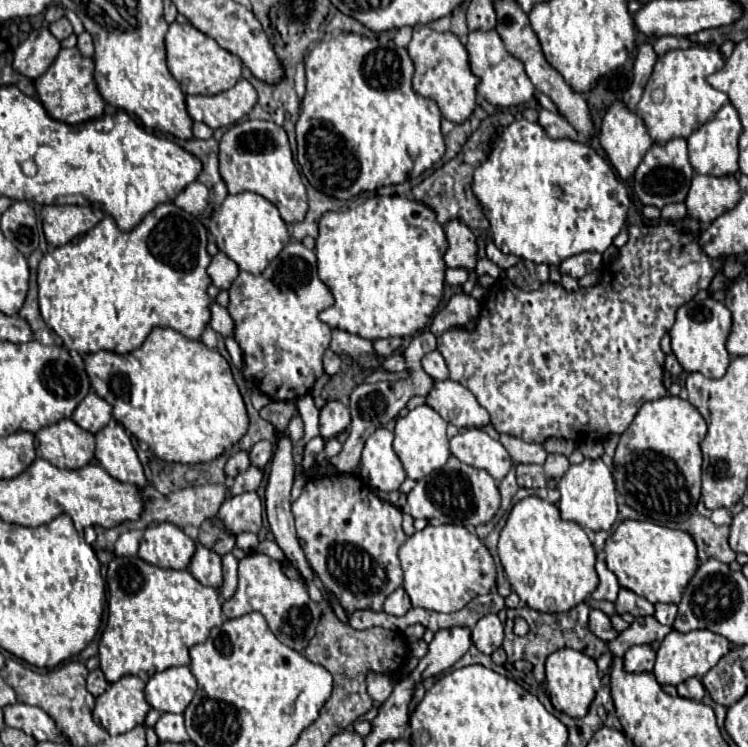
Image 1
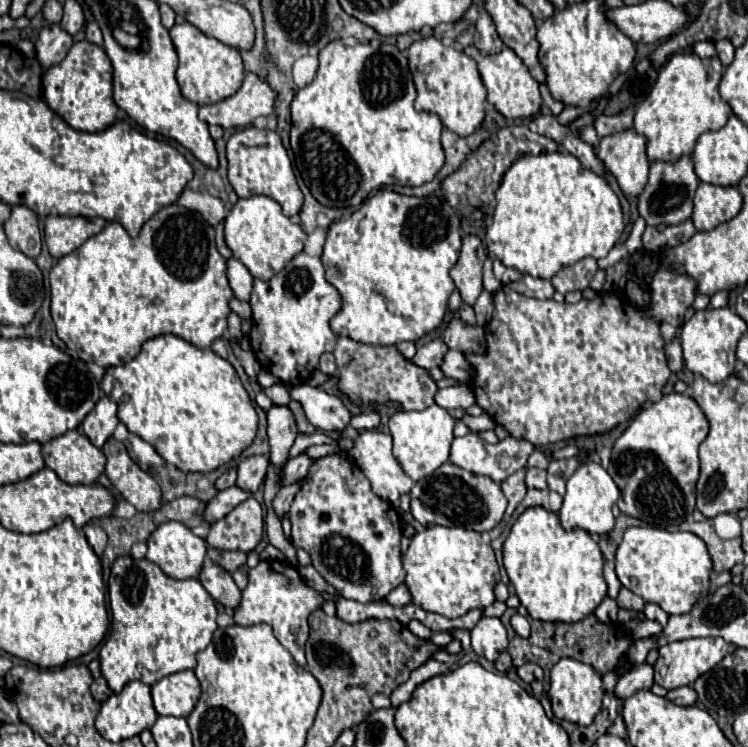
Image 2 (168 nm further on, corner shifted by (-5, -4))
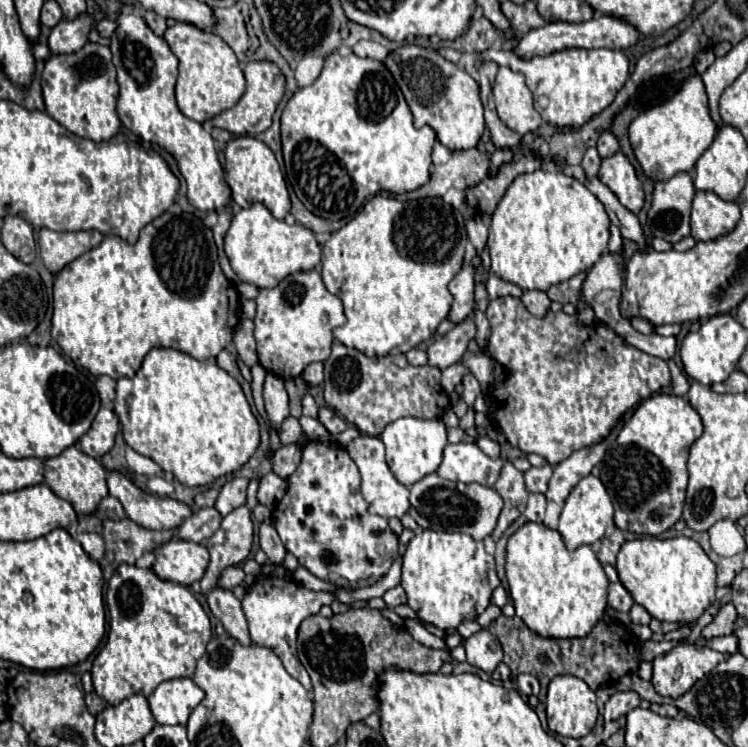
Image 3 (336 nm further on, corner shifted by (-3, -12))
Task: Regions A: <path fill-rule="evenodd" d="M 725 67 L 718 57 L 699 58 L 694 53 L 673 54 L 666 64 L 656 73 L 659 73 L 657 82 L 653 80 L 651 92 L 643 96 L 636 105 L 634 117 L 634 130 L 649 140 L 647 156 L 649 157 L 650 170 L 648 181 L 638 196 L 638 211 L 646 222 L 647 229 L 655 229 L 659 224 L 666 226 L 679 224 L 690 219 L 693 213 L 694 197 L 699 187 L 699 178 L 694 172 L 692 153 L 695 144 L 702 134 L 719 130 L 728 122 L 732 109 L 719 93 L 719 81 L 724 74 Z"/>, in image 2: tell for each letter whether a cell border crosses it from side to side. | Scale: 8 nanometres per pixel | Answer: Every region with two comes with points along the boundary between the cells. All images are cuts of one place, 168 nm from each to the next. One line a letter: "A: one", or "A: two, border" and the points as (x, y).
A: two, border (691, 155), (682, 153), (674, 160), (653, 160), (651, 162)

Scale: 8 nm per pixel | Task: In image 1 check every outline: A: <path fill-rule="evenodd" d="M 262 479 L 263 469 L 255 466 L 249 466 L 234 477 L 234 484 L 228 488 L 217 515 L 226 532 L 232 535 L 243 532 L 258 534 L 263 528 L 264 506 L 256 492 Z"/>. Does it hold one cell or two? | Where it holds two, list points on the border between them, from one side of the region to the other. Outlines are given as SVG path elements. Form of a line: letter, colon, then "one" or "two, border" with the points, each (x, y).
A: two, border (255, 491), (244, 491), (226, 499)

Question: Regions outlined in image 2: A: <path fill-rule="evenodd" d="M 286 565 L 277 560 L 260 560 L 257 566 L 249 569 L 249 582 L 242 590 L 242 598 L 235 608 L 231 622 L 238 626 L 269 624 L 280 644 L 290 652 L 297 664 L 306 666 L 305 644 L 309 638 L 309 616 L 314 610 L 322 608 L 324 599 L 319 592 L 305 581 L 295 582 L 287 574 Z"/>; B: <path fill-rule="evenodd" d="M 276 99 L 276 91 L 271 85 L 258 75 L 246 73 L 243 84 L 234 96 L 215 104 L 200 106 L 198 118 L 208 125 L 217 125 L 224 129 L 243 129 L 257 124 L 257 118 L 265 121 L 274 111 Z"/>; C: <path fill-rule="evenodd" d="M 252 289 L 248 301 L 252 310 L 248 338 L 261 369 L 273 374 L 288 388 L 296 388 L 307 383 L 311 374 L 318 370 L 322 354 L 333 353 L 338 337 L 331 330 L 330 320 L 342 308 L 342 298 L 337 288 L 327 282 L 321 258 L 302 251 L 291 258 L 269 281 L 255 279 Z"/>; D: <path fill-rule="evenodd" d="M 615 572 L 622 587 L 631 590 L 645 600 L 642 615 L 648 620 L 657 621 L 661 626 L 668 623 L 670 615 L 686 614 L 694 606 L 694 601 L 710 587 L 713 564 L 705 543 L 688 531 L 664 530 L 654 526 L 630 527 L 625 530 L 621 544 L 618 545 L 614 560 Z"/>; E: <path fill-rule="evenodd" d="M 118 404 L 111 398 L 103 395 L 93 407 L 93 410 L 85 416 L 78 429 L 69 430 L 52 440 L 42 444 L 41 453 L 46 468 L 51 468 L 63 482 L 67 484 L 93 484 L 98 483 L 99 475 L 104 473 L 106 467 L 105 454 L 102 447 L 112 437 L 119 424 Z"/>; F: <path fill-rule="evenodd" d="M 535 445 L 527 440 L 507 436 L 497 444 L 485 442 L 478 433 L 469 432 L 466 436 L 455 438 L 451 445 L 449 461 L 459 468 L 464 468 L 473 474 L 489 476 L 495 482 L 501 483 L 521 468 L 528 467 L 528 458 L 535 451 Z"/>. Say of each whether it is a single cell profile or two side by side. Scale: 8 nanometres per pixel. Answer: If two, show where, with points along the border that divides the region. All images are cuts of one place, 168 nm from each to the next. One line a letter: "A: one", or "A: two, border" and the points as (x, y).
A: one
B: one
C: one
D: two, border (646, 603), (657, 603), (670, 614)
E: two, border (78, 428), (89, 439), (101, 449)
F: one

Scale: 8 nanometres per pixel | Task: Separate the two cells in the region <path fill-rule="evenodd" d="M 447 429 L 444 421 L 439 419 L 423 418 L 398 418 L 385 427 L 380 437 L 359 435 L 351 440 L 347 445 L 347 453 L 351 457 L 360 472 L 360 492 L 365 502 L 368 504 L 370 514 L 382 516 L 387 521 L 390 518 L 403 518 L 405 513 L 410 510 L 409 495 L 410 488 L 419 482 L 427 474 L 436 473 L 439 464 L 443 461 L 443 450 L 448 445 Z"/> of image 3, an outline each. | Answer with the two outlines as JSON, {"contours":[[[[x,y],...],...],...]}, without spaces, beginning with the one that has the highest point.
{"contours":[[[[398,418],[385,427],[380,434],[386,450],[386,462],[398,482],[408,489],[427,474],[436,473],[443,461],[443,450],[448,445],[447,429],[439,419]]],[[[359,435],[351,440],[346,447],[349,457],[351,457],[360,472],[360,492],[365,502],[368,504],[370,514],[382,516],[387,521],[390,518],[403,518],[405,513],[410,510],[409,495],[410,489],[403,486],[401,482],[389,469],[386,462],[386,450],[380,437]]]]}

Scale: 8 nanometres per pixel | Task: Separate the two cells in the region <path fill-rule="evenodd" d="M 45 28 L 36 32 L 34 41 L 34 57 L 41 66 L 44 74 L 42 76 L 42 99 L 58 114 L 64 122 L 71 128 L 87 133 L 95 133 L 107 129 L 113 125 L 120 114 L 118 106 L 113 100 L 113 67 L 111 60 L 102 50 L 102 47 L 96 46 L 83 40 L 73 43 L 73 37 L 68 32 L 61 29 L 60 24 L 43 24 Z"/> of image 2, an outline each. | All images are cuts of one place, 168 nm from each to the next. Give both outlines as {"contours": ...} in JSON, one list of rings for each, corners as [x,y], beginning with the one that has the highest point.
{"contours":[[[[43,24],[43,26],[45,28],[41,32],[38,30],[36,32],[34,57],[45,71],[65,59],[73,46],[73,37],[61,29],[60,24]]],[[[83,40],[73,43],[65,59],[44,71],[42,76],[42,99],[71,128],[95,133],[113,125],[120,114],[113,100],[113,67],[102,50]]]]}

